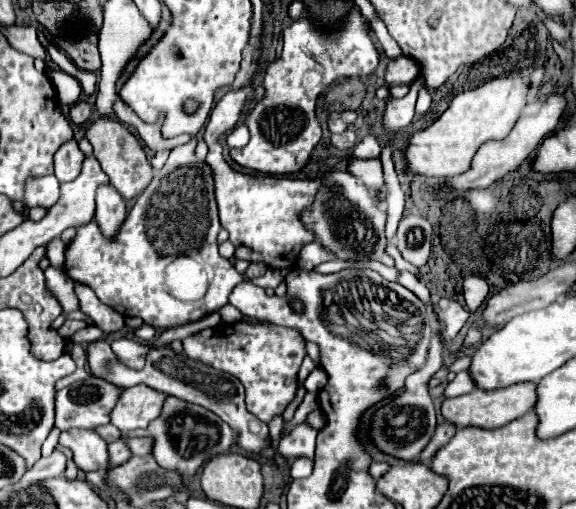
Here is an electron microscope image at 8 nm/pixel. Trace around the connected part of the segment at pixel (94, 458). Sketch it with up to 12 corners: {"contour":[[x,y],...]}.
{"contour":[[62,431],[82,471],[108,471],[106,441],[94,431]]}

